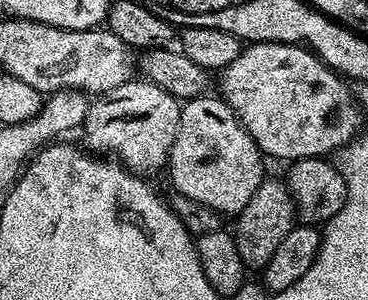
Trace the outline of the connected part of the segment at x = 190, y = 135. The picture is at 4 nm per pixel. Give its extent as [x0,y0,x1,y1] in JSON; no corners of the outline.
[167,97,263,216]

